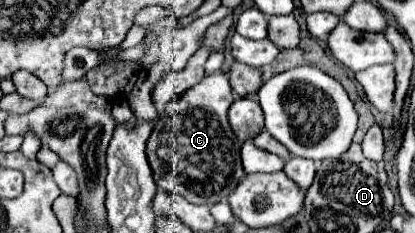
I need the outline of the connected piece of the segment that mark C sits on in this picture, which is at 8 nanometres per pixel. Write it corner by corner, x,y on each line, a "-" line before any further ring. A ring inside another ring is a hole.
224,73
204,77
198,85
176,97
158,117
146,145
146,157
156,185
176,193
194,205
216,205
244,179
240,161
240,141
228,125
226,111
234,101
232,87

